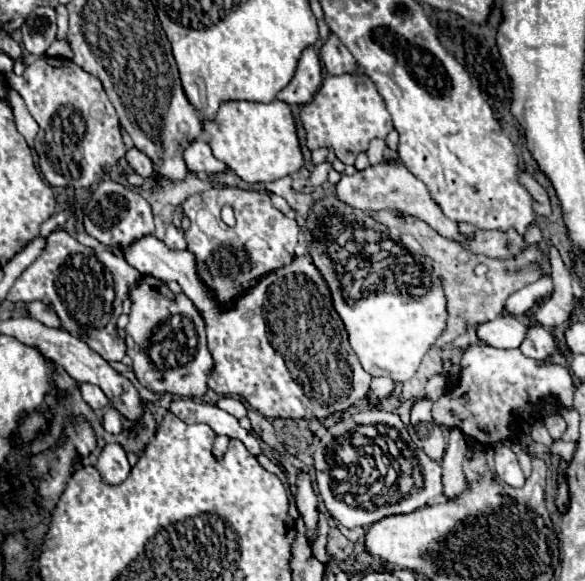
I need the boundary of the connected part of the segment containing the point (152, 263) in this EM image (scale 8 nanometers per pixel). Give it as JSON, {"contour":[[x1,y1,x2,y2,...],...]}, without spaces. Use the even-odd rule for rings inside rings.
{"contour":[[155,236,139,238,139,242,131,242,127,250,119,250,119,254,127,260,129,266,137,268,141,274,151,274,165,282,177,280,185,292,185,296,195,304,201,312,207,328,209,352,215,360,213,374,209,376,209,388,219,396,235,396,247,400,247,404,261,412,265,418,305,418,305,420,323,420,333,412,343,412,355,402,363,400,369,392,371,376,359,366,355,352,349,346,347,330,339,314,335,314,331,290,311,262,309,254,295,256,291,264,273,270,267,278,259,278,259,282,247,290,239,298,233,298,233,306,223,310,223,306,215,298,215,290,203,286,199,282,199,270,195,270,195,254,189,250,171,250,163,240]]}

